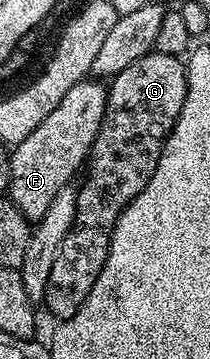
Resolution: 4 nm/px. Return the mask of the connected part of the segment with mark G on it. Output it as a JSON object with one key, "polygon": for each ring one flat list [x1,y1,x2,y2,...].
{"polygon":[[151,51,137,62,125,66,121,74,110,77,107,90,107,105,105,106,105,118,101,122,101,130,97,134,95,144,91,148,89,163,86,165,87,177,83,185,77,188,77,210,73,218,73,226,69,234,65,234,65,242,59,244,59,257,53,262,53,270,47,279,45,294,42,303,56,317,56,321,67,320,85,302,89,290,93,290,93,282,101,274,105,266,105,258,109,254,111,235,115,229,117,218,145,190,149,178,153,178,153,170,157,170,157,162,161,158,163,141,167,133,173,130,177,118,181,114,181,106,187,97,187,65,180,57,161,54]]}

